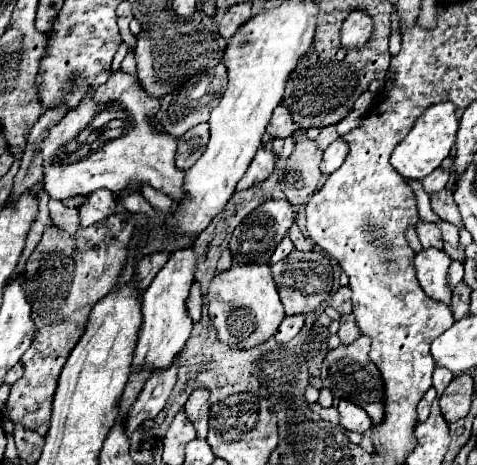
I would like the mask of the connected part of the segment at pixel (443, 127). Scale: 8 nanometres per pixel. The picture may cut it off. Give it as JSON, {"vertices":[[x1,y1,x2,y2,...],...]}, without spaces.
{"vertices":[[441,102,431,106,421,114,421,118,415,122,411,132,397,144,397,148,391,154,391,164,393,168,403,176,403,178,425,178,429,176,435,168,441,166,441,162,449,156,453,144,455,144,455,134,459,130,459,120,455,114,455,104,453,102]]}

